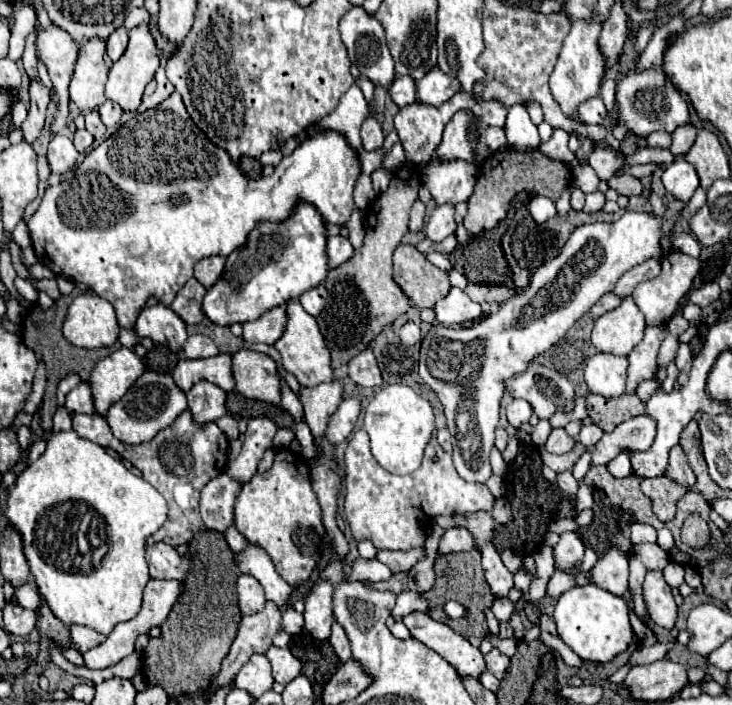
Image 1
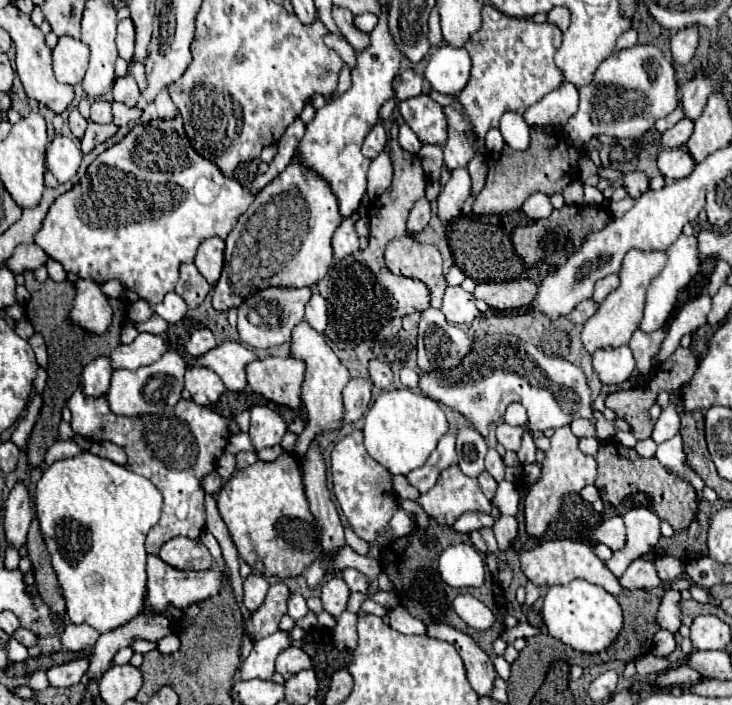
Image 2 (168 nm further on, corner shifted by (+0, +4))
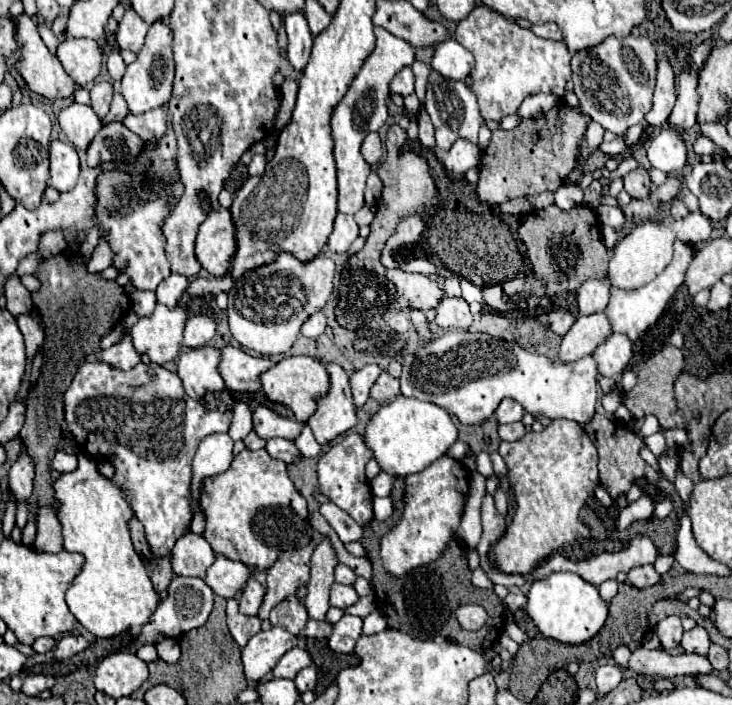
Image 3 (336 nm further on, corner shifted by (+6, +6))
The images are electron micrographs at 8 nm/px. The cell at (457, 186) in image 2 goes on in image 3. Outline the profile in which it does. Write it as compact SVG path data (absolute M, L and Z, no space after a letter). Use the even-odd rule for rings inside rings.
M457 139L453 143L453 147L447 151L443 165L451 177L461 177L461 175L465 175L467 169L475 167L479 163L479 159L481 159L479 147L475 147L467 139Z

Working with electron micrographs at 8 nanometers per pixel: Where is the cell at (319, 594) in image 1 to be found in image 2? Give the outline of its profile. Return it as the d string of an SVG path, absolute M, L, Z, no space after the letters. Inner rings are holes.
M329 577L321 585L321 601L323 601L323 611L333 615L335 619L345 611L349 599L349 587L341 577Z

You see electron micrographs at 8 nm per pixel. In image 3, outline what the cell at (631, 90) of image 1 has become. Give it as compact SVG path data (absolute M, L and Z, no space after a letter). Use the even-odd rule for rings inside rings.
M607 37L597 47L589 47L583 51L577 51L573 55L573 83L575 83L575 95L581 101L581 107L591 115L593 121L601 123L603 129L613 131L615 135L623 135L631 125L637 125L643 121L645 113L651 109L653 103L653 89L655 89L655 47L647 37Z

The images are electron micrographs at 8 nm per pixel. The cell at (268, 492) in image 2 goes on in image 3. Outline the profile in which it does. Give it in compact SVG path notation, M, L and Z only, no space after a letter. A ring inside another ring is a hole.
M265 449L259 451L241 451L229 471L223 475L215 475L203 481L203 495L201 495L201 511L205 515L205 531L203 537L213 547L215 553L225 555L231 561L247 563L255 569L267 569L275 559L289 549L305 547L311 541L313 529L309 525L309 511L307 501L299 495L291 479L287 477L287 467L283 461L273 459Z

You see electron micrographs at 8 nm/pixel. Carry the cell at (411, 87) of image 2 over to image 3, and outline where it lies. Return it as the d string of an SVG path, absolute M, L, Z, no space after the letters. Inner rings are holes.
M405 67L405 69L401 69L393 77L393 81L391 81L391 93L399 93L399 95L407 97L407 95L413 93L413 85L415 85L413 71L411 71L411 67Z

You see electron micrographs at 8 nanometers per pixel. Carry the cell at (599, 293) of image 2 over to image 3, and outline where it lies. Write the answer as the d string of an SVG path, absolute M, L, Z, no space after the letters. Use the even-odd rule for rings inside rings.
M591 279L583 283L577 295L579 315L593 315L593 313L603 311L607 305L607 295L609 295L609 283L605 279L603 281Z

